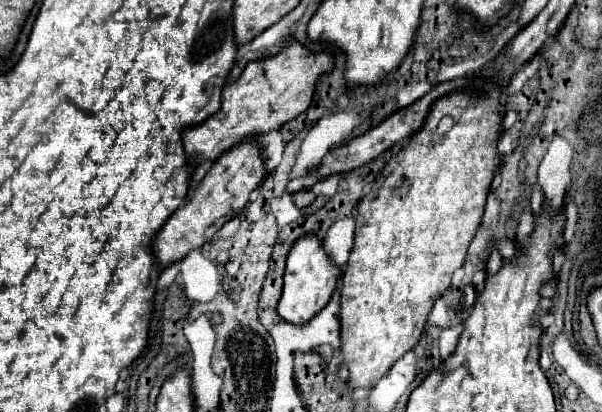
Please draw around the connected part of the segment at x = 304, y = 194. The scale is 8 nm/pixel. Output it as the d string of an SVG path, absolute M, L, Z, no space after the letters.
M299 191L299 193L293 193L293 203L297 207L309 207L313 201L315 201L315 193L313 191Z

